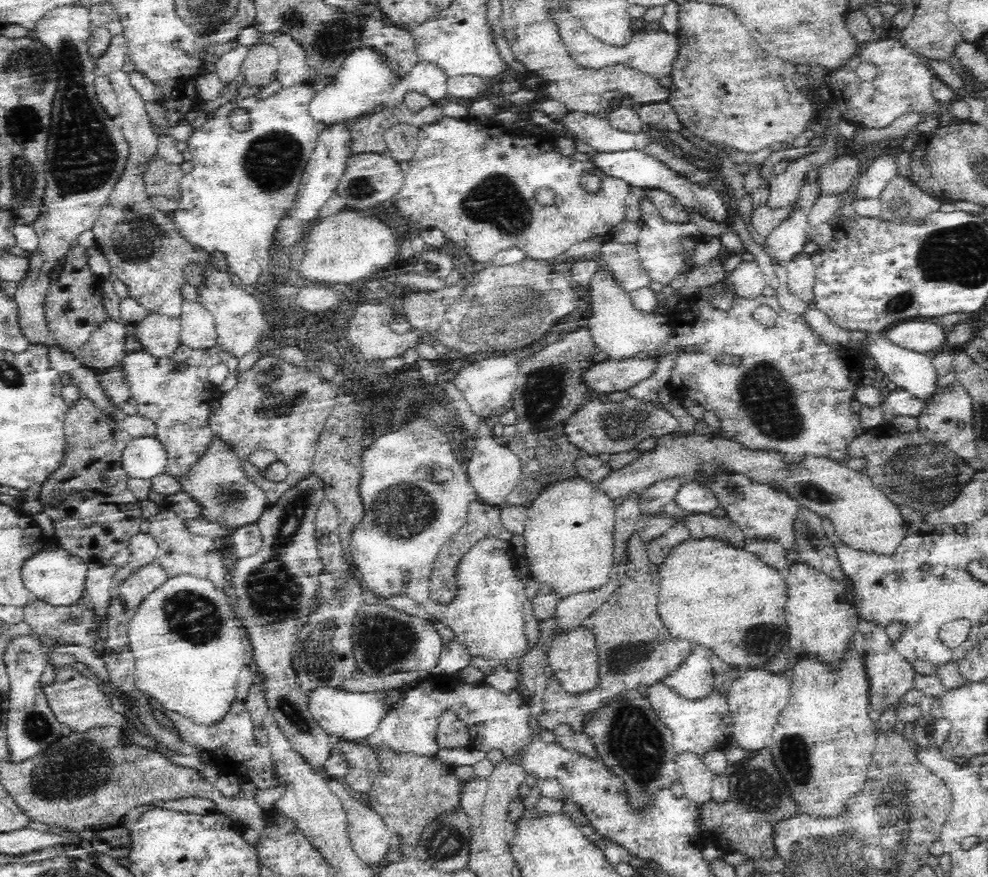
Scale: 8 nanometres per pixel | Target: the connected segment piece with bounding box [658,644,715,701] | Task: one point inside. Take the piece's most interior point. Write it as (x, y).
(692, 679)

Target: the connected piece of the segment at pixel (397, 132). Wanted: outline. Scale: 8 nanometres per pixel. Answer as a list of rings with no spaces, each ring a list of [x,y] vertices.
[[[396,124],[384,133],[387,152],[396,163],[412,161],[419,146],[418,134],[422,130],[423,126],[418,124]]]

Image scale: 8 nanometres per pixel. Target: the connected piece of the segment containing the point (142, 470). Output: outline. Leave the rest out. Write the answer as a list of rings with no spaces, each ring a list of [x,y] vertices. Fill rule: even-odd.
[[[157,436],[134,437],[122,454],[122,464],[132,478],[156,478],[166,473],[170,455]]]

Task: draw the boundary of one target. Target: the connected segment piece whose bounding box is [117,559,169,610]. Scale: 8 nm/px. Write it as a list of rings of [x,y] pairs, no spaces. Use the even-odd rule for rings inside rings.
[[[160,560],[150,561],[146,566],[136,568],[126,579],[119,581],[118,594],[120,594],[131,609],[136,609],[142,600],[162,586],[169,578],[169,572],[160,564]]]

